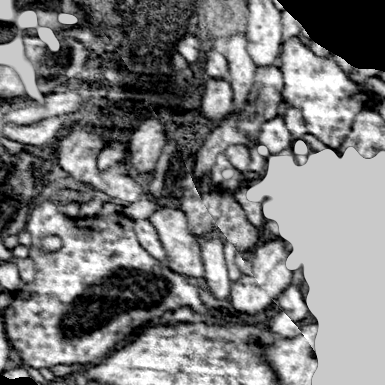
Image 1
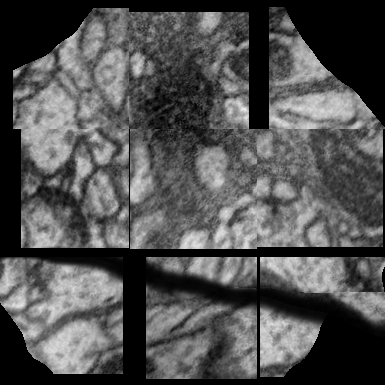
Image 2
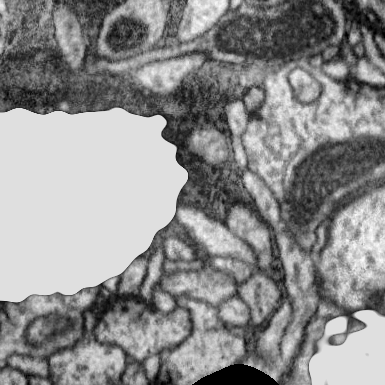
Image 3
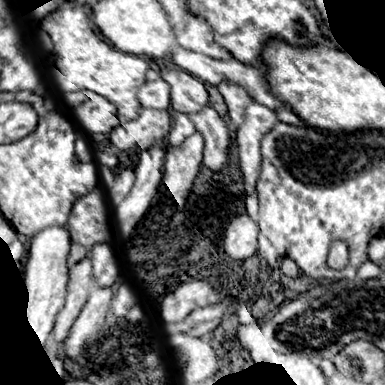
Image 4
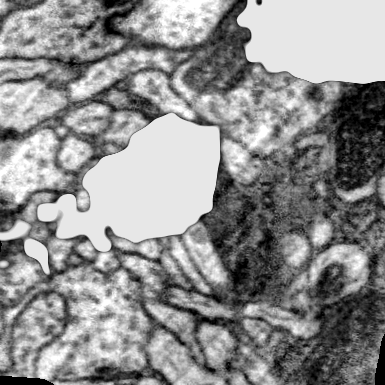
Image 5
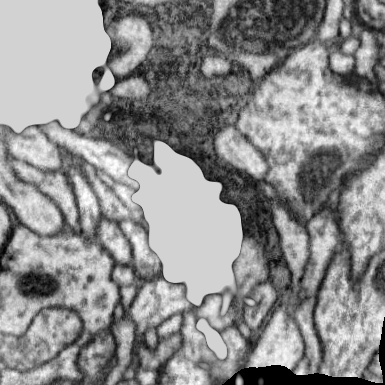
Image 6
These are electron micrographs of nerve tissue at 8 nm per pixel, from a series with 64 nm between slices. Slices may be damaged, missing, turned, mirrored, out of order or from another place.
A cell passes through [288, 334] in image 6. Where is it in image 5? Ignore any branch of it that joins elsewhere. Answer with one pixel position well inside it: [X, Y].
[17, 106]

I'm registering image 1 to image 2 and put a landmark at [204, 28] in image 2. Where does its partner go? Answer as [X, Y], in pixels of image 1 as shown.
[114, 30]

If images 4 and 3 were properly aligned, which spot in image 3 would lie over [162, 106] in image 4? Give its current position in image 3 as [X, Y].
[228, 298]

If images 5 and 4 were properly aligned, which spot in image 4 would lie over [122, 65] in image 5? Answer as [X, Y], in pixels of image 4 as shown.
[250, 84]

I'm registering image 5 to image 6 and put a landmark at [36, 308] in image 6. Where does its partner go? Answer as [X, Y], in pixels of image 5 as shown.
[63, 338]

